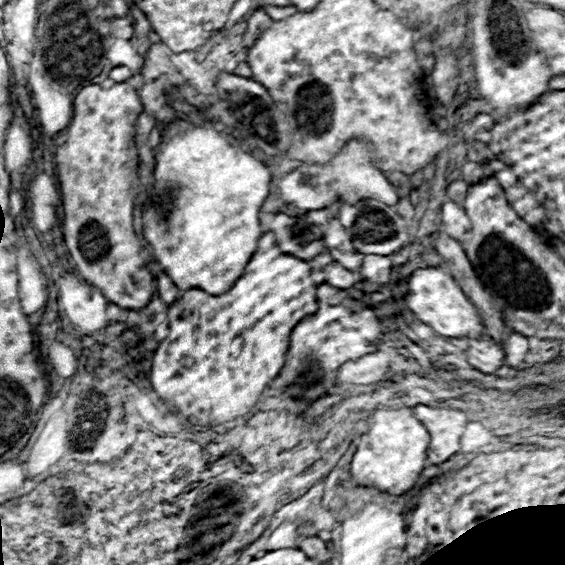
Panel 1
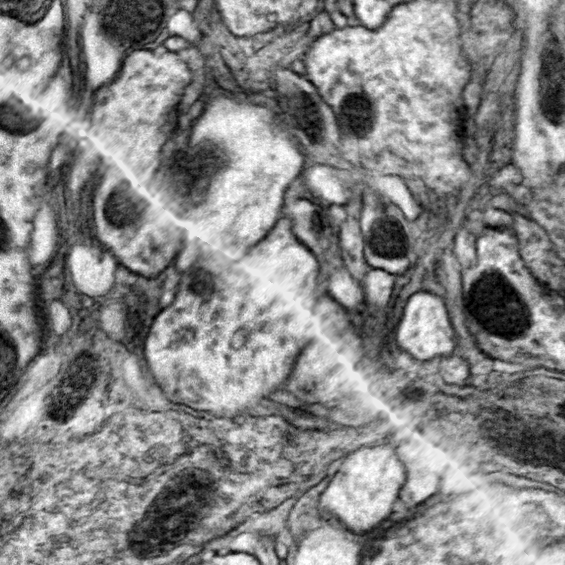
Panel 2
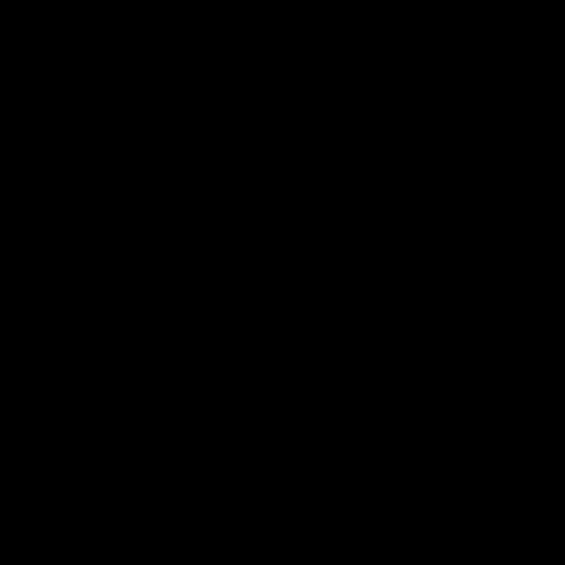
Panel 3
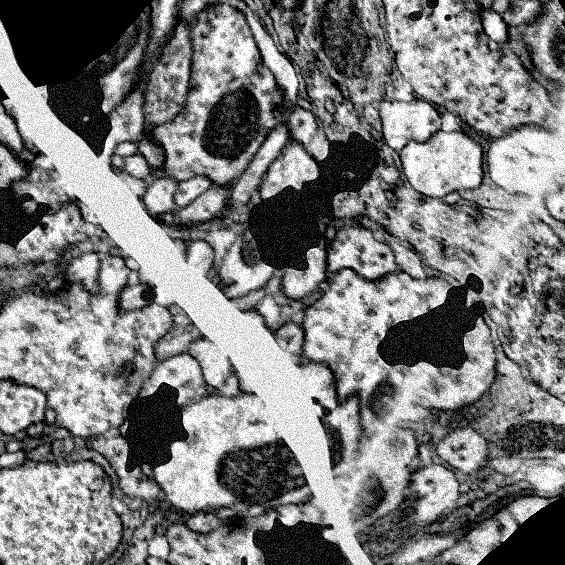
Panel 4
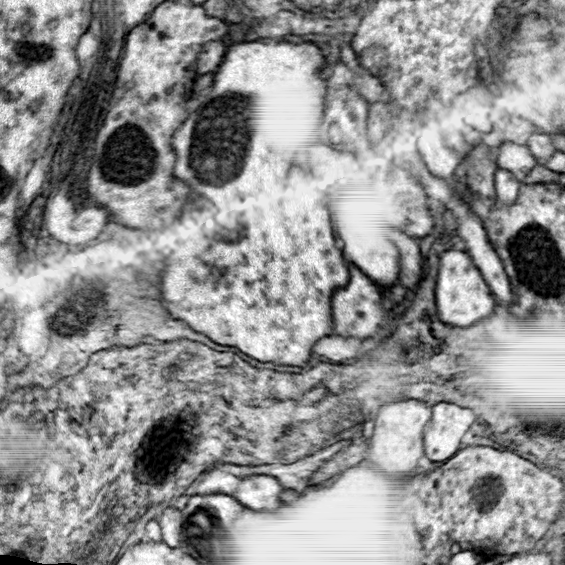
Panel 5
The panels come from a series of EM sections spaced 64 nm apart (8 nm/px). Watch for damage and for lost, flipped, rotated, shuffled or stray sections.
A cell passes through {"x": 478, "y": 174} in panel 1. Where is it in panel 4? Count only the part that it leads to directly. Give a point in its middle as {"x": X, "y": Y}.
{"x": 153, "y": 155}

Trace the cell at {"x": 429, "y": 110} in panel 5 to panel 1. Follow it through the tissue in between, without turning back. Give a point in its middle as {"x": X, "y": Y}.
{"x": 403, "y": 184}

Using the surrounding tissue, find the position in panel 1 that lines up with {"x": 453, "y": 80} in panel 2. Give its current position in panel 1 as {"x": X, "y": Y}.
{"x": 402, "y": 43}

